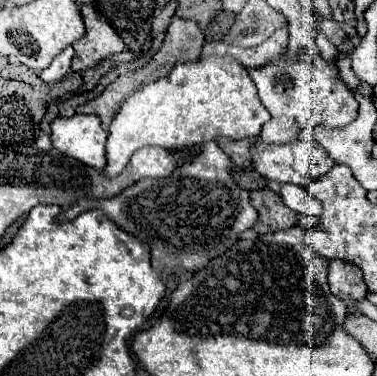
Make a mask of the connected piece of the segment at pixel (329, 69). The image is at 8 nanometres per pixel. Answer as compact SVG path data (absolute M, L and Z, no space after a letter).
M282 56L270 60L264 68L248 68L248 74L254 78L258 96L272 118L262 126L264 142L292 142L298 136L300 128L312 128L324 124L330 128L344 126L356 118L356 100L352 90L338 78L336 66L326 62L322 56L302 58L296 64L288 64Z

